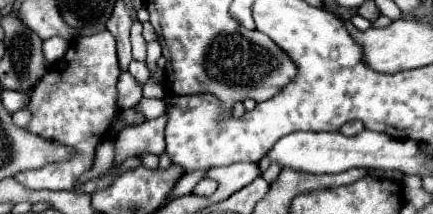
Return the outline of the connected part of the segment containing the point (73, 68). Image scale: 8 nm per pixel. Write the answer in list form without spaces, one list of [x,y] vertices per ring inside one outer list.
[[[110,31],[78,37],[70,45],[66,57],[54,64],[36,83],[36,87],[30,89],[30,101],[26,107],[32,111],[32,121],[26,129],[34,131],[40,137],[70,145],[78,151],[78,155],[64,163],[52,163],[42,169],[18,173],[18,183],[28,189],[74,189],[78,177],[92,169],[96,145],[110,131],[110,123],[116,115],[118,75],[120,69],[116,61],[116,39],[110,35]]]

